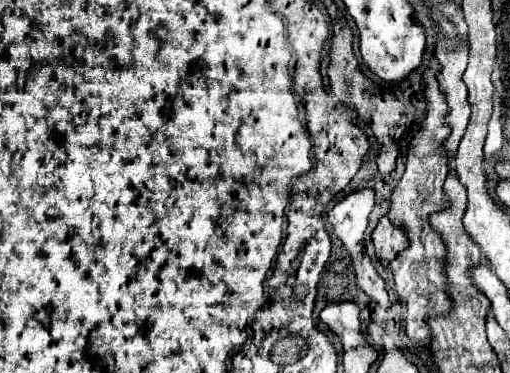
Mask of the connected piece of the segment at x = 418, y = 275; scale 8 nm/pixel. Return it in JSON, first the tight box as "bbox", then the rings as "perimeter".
{"bbox":[389,59,451,345],"perimeter":[[[431,59],[429,69],[425,71],[425,83],[427,83],[427,117],[421,123],[421,129],[411,141],[409,153],[407,153],[407,167],[393,189],[391,209],[389,217],[395,225],[405,225],[409,247],[399,253],[397,261],[399,267],[395,269],[395,291],[401,297],[401,301],[407,303],[407,335],[409,339],[417,343],[429,345],[429,317],[445,315],[451,309],[451,299],[447,295],[447,279],[443,275],[443,259],[445,259],[445,245],[441,237],[431,229],[427,215],[439,211],[445,207],[445,195],[443,195],[443,183],[447,177],[447,155],[443,149],[443,141],[449,135],[449,127],[445,127],[445,115],[447,115],[447,103],[439,91],[437,83],[437,71],[439,63]]]}

